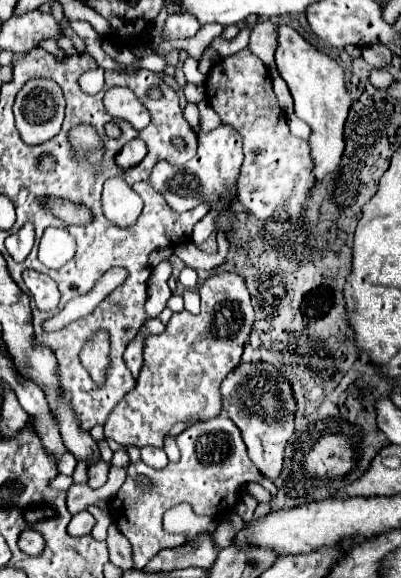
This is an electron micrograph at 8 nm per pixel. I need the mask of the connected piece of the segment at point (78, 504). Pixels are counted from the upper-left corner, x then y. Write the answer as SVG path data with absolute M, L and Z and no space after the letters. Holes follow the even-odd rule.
M110 467L108 480L103 487L93 490L87 484L72 484L66 492L66 504L71 515L96 504L101 509L107 509L110 499L115 497L127 477L127 469ZM117 477L117 479L115 479Z

